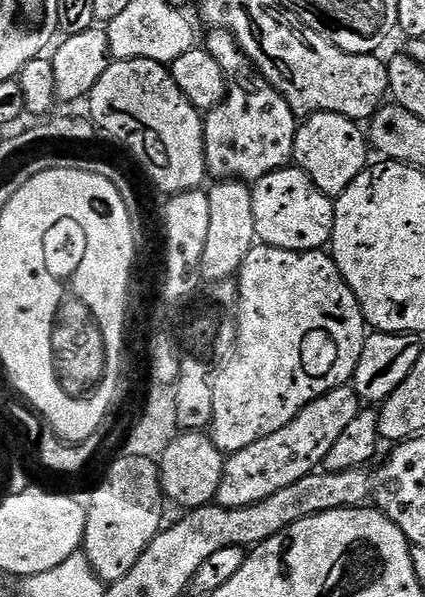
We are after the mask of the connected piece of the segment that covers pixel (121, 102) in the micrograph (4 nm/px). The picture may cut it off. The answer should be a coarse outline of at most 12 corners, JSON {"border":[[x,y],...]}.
{"border":[[110,61],[87,99],[165,196],[202,189],[205,119],[168,65]]}

